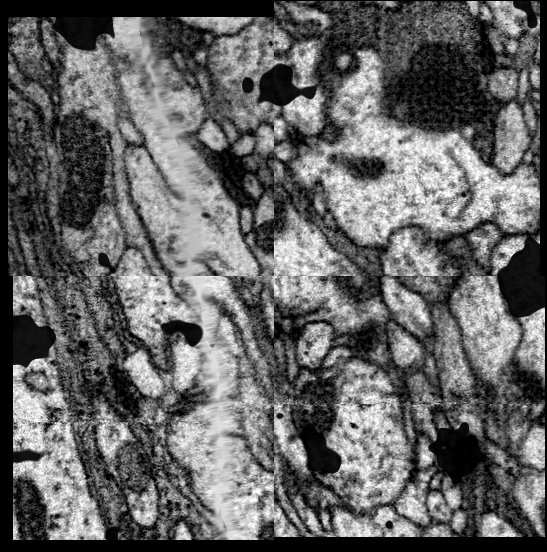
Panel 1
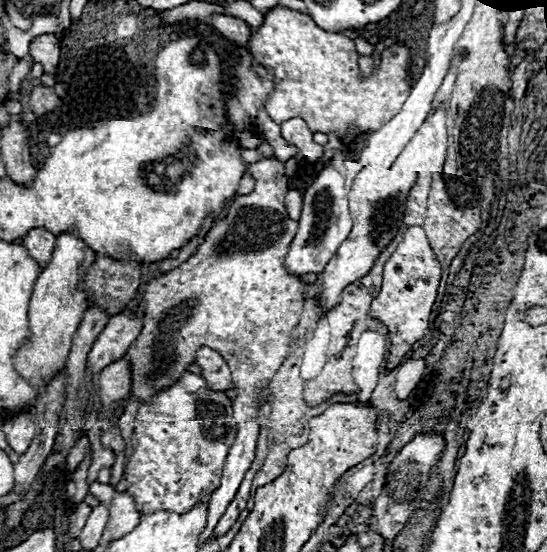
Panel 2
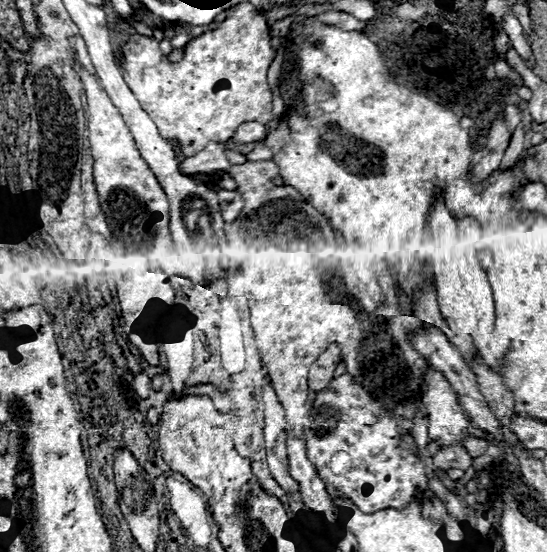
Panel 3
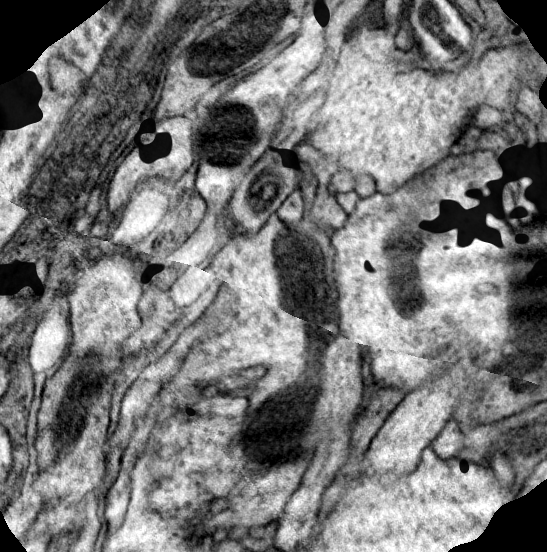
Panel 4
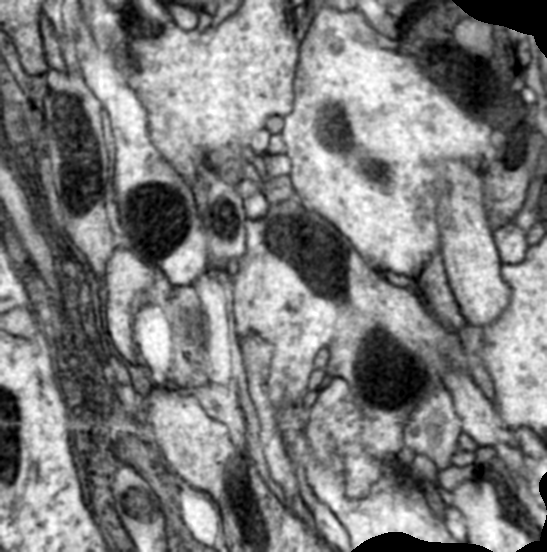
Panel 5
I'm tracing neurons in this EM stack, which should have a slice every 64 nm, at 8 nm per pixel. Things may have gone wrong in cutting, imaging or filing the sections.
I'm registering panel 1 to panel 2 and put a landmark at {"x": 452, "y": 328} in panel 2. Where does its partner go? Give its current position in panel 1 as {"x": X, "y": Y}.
{"x": 99, "y": 326}

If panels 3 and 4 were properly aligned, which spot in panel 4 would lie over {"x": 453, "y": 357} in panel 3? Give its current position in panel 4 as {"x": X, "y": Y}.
{"x": 335, "y": 455}

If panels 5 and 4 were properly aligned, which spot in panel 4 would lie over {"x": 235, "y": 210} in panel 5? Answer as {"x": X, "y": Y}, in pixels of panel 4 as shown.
{"x": 275, "y": 197}

